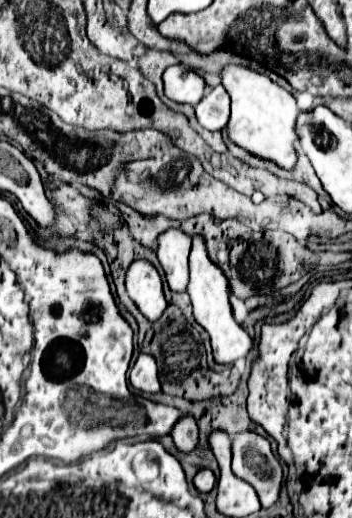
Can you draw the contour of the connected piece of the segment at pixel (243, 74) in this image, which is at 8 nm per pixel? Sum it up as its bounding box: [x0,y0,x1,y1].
[221,65,301,171]

